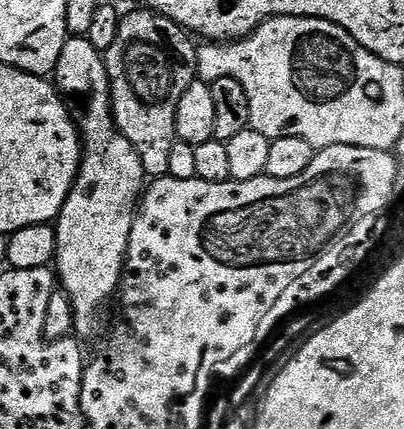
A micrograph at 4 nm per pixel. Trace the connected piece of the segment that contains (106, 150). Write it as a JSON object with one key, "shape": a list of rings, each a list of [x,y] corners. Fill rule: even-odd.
{"shape":[[[70,37],[59,53],[57,68],[53,71],[57,93],[66,110],[77,125],[77,134],[81,137],[81,172],[75,185],[57,215],[57,258],[55,275],[59,287],[68,295],[73,306],[73,329],[78,336],[85,335],[97,327],[97,310],[118,294],[121,274],[125,272],[125,254],[129,248],[133,216],[137,213],[147,176],[135,149],[123,138],[113,122],[113,102],[109,99],[109,78],[102,52],[91,45],[88,37]]]}

